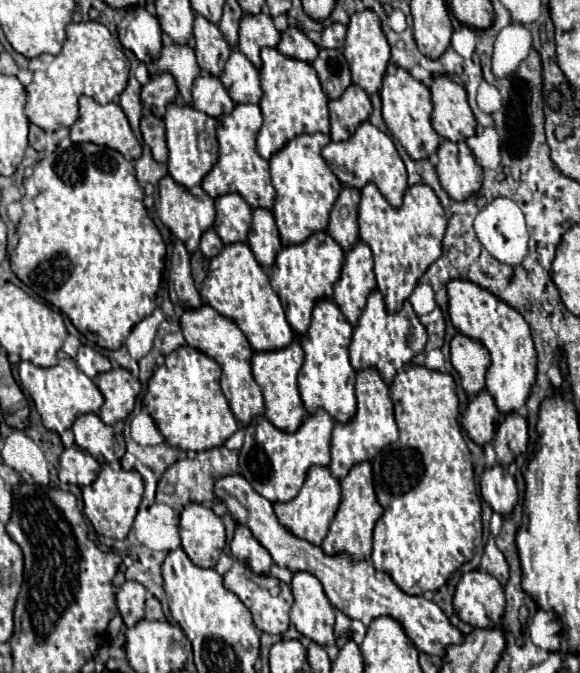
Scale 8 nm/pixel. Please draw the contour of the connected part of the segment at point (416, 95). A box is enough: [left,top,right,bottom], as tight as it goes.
[380,68,440,160]

